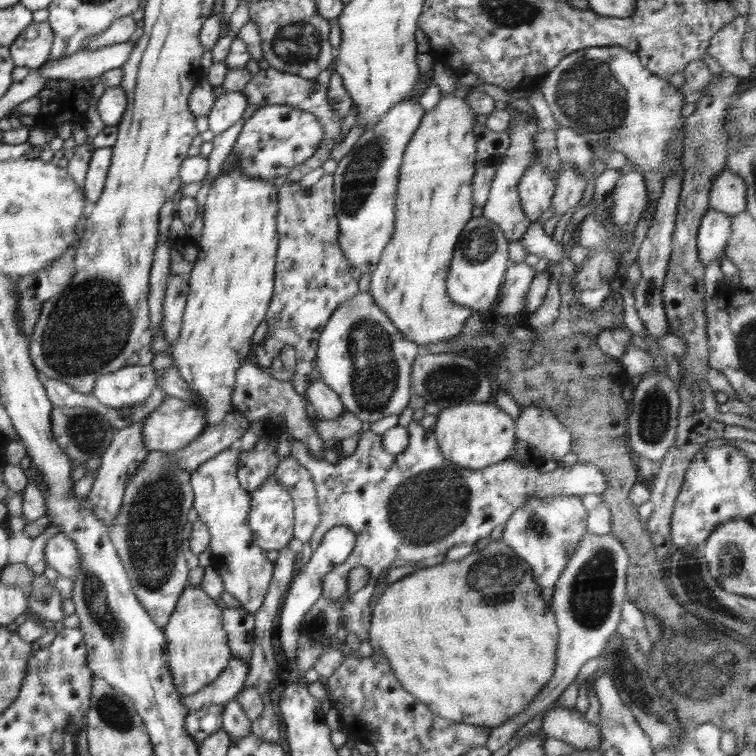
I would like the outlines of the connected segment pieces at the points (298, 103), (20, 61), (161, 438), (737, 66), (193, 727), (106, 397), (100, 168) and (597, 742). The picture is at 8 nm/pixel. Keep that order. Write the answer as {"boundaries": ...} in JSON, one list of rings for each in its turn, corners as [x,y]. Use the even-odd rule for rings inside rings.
{"boundaries":[[[[270,67],[260,70],[255,75],[251,75],[251,79],[244,87],[244,90],[242,90],[242,93],[246,97],[248,104],[256,104],[258,108],[270,104],[286,104],[286,106],[294,106],[294,108],[311,112],[321,122],[324,132],[324,143],[316,149],[316,152],[308,160],[292,168],[288,172],[286,180],[289,182],[299,181],[308,172],[320,168],[330,158],[332,148],[338,145],[338,140],[340,140],[340,130],[342,130],[343,120],[340,117],[340,113],[334,111],[334,107],[332,107],[332,103],[328,99],[328,86],[318,83],[316,79],[305,79],[301,76],[280,72],[274,67]]],[[[48,21],[34,22],[10,44],[10,56],[14,64],[30,69],[42,66],[49,59],[53,38],[54,33]]],[[[174,396],[147,416],[142,439],[148,451],[172,451],[184,448],[203,433],[205,414],[187,401]]],[[[746,16],[734,19],[724,28],[720,28],[710,39],[707,51],[716,62],[723,68],[725,73],[747,79],[753,74],[753,68],[742,57],[741,42]]],[[[226,702],[210,704],[188,713],[184,727],[198,746],[207,736],[222,728],[222,712],[225,711],[225,706]]],[[[130,366],[111,374],[104,374],[97,378],[92,389],[92,395],[105,406],[121,408],[122,406],[134,406],[145,403],[152,394],[152,389],[158,386],[156,371],[151,366]]],[[[110,147],[96,148],[90,159],[86,173],[84,195],[88,208],[96,204],[104,190],[105,180],[111,164],[112,149]]],[[[552,705],[544,713],[542,733],[573,744],[578,751],[603,746],[598,725],[588,722],[575,708],[567,708],[564,705]]]]}

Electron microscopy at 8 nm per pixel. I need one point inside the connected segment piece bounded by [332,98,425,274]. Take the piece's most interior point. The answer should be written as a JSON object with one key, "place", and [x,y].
{"place":[365,182]}

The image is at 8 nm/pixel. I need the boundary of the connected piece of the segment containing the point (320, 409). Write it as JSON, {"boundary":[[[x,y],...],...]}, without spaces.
{"boundary":[[[322,380],[314,381],[306,389],[304,395],[314,407],[321,421],[335,420],[345,412],[340,395],[330,389]]]}

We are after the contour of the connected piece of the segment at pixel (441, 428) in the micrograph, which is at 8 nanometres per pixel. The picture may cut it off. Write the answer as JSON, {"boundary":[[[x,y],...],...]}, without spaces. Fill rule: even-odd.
{"boundary":[[[493,401],[446,408],[437,418],[436,426],[432,430],[435,432],[441,453],[446,460],[463,470],[470,468],[470,471],[482,471],[482,468],[490,464],[498,464],[508,459],[517,442],[515,421]]]}

